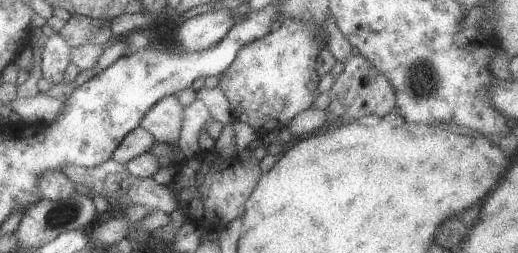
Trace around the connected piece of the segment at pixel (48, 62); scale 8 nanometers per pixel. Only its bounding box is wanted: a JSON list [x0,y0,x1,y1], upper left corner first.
[44,32,73,80]

